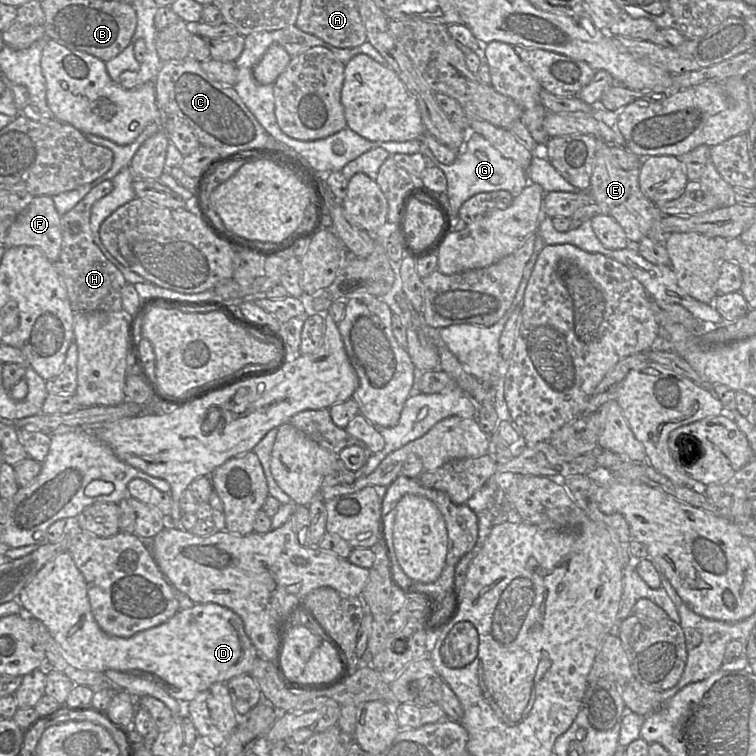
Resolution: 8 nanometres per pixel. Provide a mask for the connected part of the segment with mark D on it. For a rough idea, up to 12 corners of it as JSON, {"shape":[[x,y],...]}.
{"shape":[[68,552],[22,589],[74,666],[149,677],[189,703],[249,675],[241,617],[180,609],[105,633]]}

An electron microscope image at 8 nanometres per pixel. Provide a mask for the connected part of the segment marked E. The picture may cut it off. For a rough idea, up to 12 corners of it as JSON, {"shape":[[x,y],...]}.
{"shape":[[598,140],[589,193],[630,243],[665,244],[665,215],[642,193],[639,169],[614,165]]}

